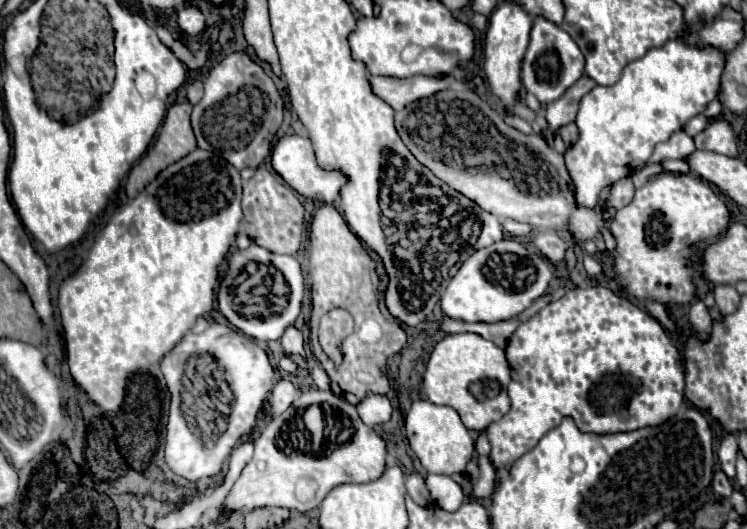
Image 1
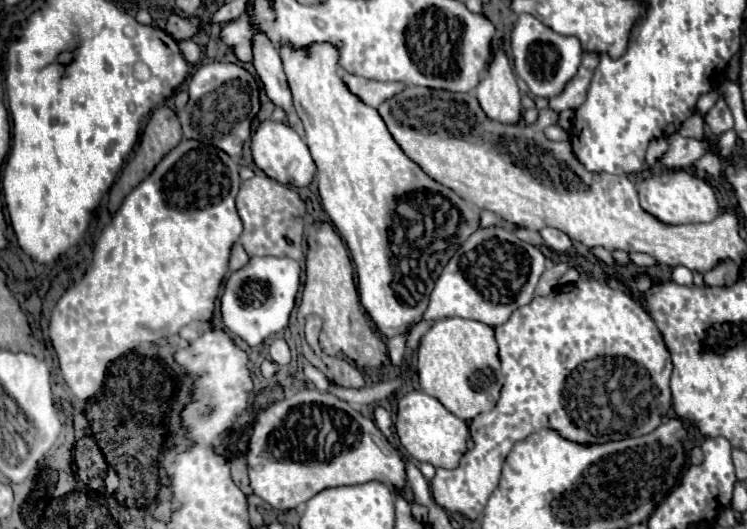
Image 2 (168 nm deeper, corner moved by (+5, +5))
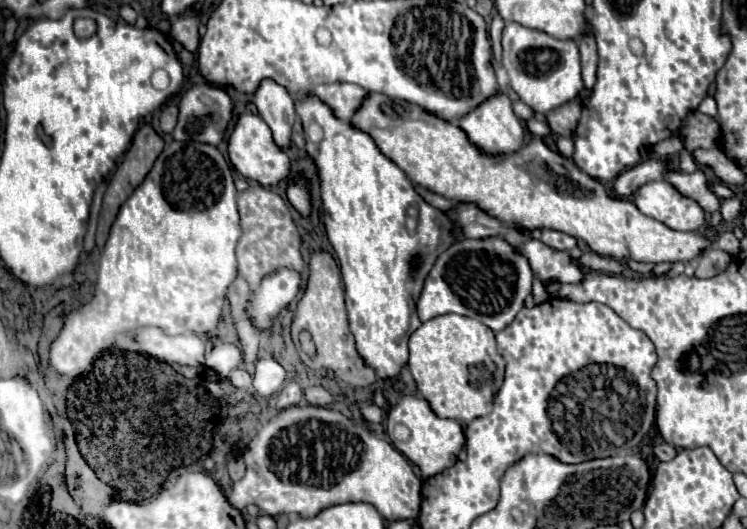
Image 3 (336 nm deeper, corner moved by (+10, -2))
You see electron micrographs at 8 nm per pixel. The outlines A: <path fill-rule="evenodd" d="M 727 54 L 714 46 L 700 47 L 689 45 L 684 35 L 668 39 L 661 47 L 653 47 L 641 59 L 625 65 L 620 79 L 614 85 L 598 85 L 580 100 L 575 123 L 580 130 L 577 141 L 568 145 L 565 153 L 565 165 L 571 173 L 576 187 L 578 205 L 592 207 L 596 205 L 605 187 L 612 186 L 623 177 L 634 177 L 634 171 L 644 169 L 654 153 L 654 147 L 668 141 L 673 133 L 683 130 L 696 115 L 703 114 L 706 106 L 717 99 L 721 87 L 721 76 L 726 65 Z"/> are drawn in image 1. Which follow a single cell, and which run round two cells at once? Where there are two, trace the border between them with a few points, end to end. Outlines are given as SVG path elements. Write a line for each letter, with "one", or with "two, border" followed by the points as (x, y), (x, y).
A: one

